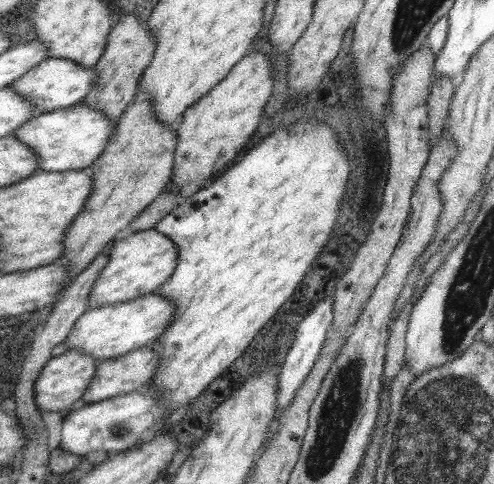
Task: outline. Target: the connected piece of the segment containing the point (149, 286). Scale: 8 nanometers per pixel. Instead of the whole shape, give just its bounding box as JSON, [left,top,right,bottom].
[87,228,178,308]

